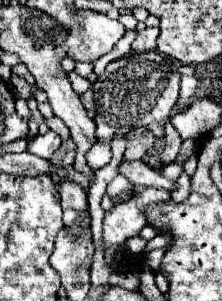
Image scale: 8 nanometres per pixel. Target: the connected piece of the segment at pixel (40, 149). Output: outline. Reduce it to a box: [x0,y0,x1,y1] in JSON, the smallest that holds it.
[28,131,60,159]

